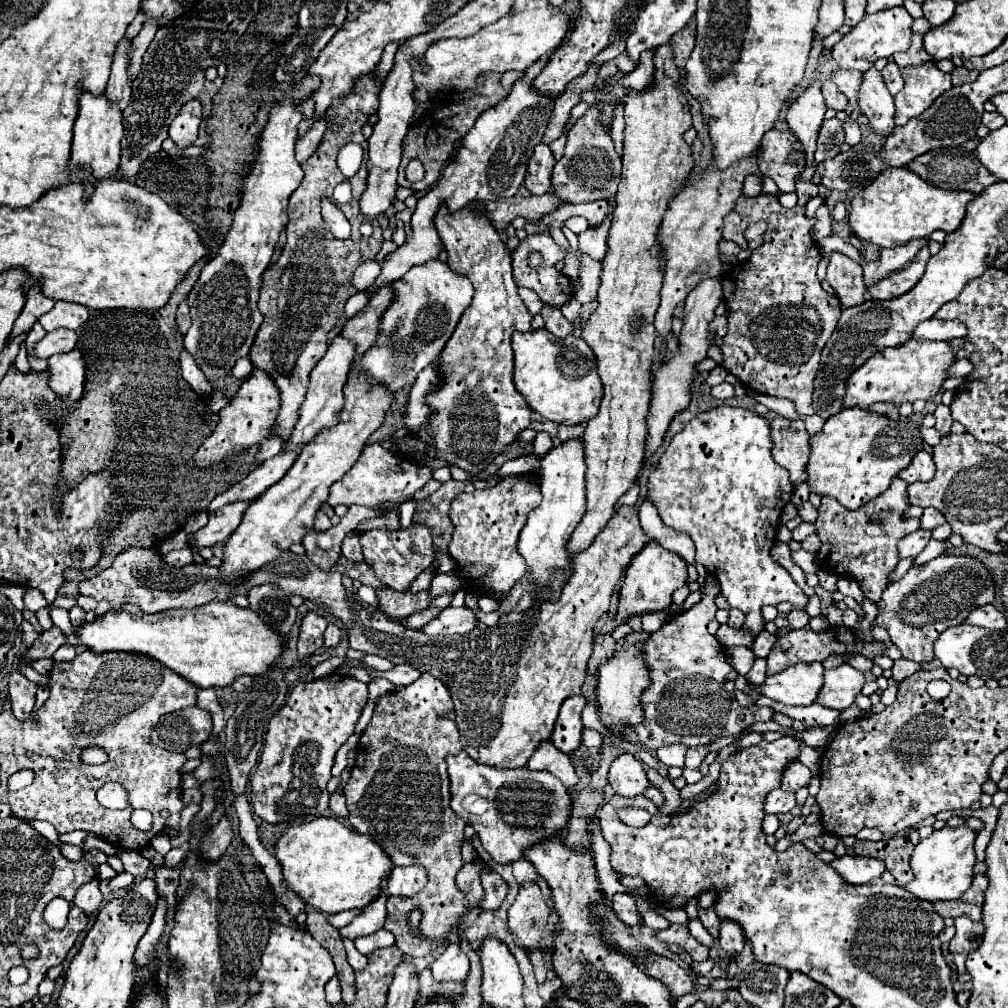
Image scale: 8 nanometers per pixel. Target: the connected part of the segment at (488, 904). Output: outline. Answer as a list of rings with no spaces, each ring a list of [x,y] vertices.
[[[485,868],[481,872],[481,884],[483,884],[483,900],[481,908],[483,910],[495,910],[501,906],[505,894],[507,894],[507,884],[505,880],[491,868]]]

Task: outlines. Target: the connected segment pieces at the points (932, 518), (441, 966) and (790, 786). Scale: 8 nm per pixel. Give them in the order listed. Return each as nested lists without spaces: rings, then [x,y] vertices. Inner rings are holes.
[[[925,508],[923,516],[921,516],[921,528],[933,530],[933,528],[937,528],[937,526],[941,526],[941,524],[945,524],[943,514],[941,514],[939,510],[935,510],[935,508]]]
[[[449,944],[445,952],[431,964],[435,982],[465,982],[469,976],[469,958],[459,944]]]
[[[795,760],[791,762],[791,766],[787,766],[787,770],[783,770],[781,788],[797,792],[801,786],[809,784],[809,780],[811,780],[811,770],[805,764],[801,764],[801,760]]]

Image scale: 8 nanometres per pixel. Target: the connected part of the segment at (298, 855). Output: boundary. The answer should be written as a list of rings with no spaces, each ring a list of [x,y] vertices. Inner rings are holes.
[[[315,818],[299,826],[289,826],[275,844],[275,858],[281,864],[285,886],[305,904],[327,914],[365,908],[377,898],[383,880],[393,868],[381,846],[335,818]]]

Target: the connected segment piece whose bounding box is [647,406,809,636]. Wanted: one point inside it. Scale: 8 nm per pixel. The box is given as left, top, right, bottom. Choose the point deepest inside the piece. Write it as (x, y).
(717, 481)

